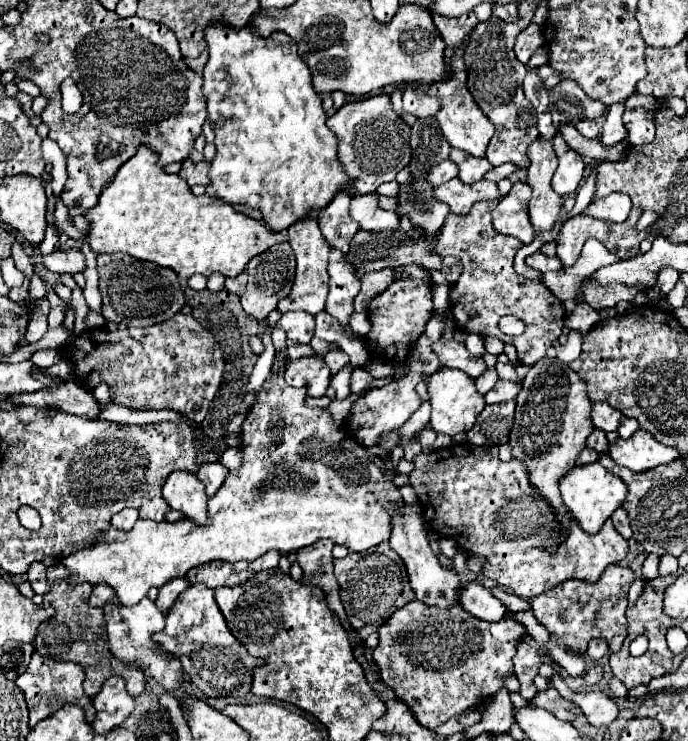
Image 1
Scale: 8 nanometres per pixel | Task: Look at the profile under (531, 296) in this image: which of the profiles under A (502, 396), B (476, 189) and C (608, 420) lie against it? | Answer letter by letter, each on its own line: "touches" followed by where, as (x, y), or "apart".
A: apart
B: touches (472, 204)
C: apart

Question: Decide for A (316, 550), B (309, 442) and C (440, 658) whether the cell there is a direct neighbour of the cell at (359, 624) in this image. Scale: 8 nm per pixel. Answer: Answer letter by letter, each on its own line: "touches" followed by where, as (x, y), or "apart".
A: touches (339, 596)
B: touches (370, 548)
C: touches (394, 612)

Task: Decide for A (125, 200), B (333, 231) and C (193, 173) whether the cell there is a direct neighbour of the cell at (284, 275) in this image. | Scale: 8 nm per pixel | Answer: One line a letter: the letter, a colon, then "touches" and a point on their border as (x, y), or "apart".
A: touches (262, 252)
B: apart
C: apart

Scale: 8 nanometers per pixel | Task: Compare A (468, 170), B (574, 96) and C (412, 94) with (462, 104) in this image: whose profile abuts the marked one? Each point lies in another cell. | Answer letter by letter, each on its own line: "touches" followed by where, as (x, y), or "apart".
A: touches (467, 152)
B: apart
C: touches (435, 98)

